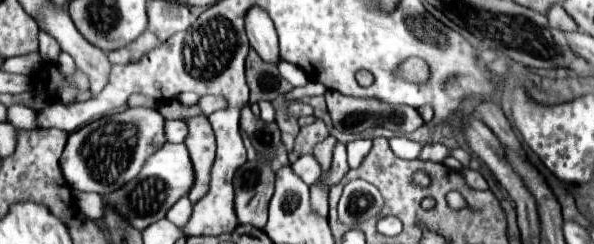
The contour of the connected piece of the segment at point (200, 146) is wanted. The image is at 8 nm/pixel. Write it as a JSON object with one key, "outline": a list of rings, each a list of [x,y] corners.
{"outline":[[[194,116],[190,120],[186,120],[190,126],[190,134],[186,138],[186,148],[190,152],[194,170],[196,170],[196,182],[188,194],[190,202],[198,202],[210,186],[210,170],[216,158],[216,138],[214,138],[214,130],[208,122],[206,116]]]}

